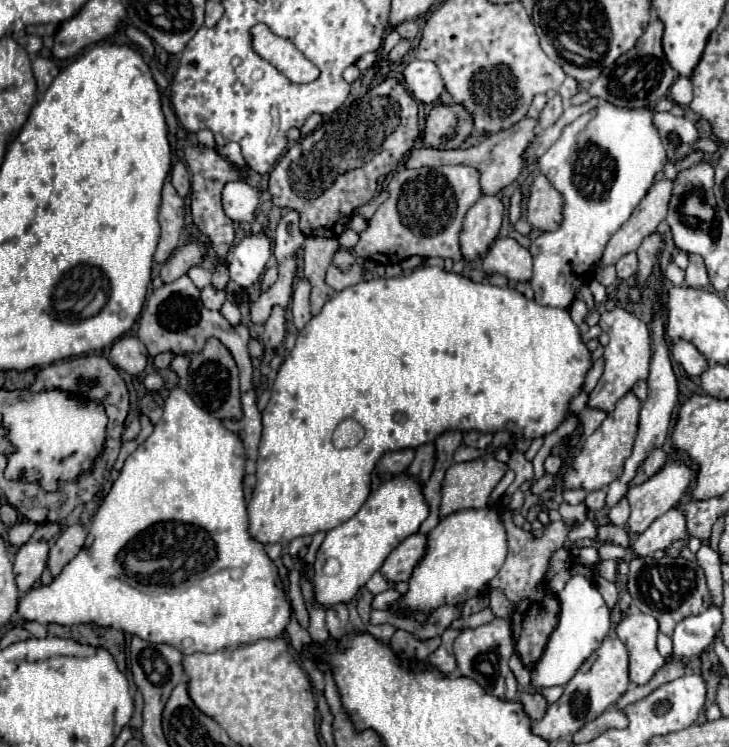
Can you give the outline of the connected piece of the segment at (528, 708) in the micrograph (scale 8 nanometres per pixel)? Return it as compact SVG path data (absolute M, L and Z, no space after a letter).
M521 690L519 702L523 704L525 714L527 714L533 722L541 720L541 716L547 712L547 702L545 702L545 698L543 698L539 692L527 692L527 690Z

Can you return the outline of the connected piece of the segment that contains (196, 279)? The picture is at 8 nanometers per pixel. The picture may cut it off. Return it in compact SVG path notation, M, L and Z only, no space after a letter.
M193 266L193 268L187 272L187 276L191 278L191 282L193 282L199 290L203 290L205 286L211 284L211 272L205 270L205 268L201 268L201 266Z

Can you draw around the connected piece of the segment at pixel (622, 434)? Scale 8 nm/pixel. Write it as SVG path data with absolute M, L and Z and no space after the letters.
M633 392L625 394L617 402L615 410L611 414L607 414L607 418L603 420L603 424L591 436L587 436L581 442L581 448L579 448L577 456L565 468L565 472L561 474L561 486L563 486L563 490L571 490L571 488L579 488L579 486L583 490L587 490L587 492L601 490L601 488L609 486L613 480L617 480L623 474L623 464L631 456L635 434L637 434L639 408L641 408L641 402L635 398Z

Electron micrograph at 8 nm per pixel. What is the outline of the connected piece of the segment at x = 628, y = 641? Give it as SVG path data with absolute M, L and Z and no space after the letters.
M627 612L617 624L617 636L629 650L631 682L647 684L665 664L657 652L657 620L643 612Z

